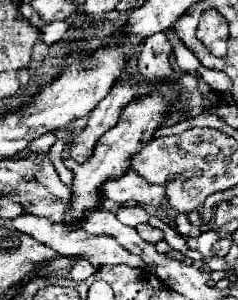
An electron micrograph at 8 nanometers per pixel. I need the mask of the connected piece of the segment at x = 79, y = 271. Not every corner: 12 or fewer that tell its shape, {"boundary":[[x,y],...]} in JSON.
{"boundary":[[76,259],[66,277],[74,281],[90,277],[96,267],[86,259]]}

